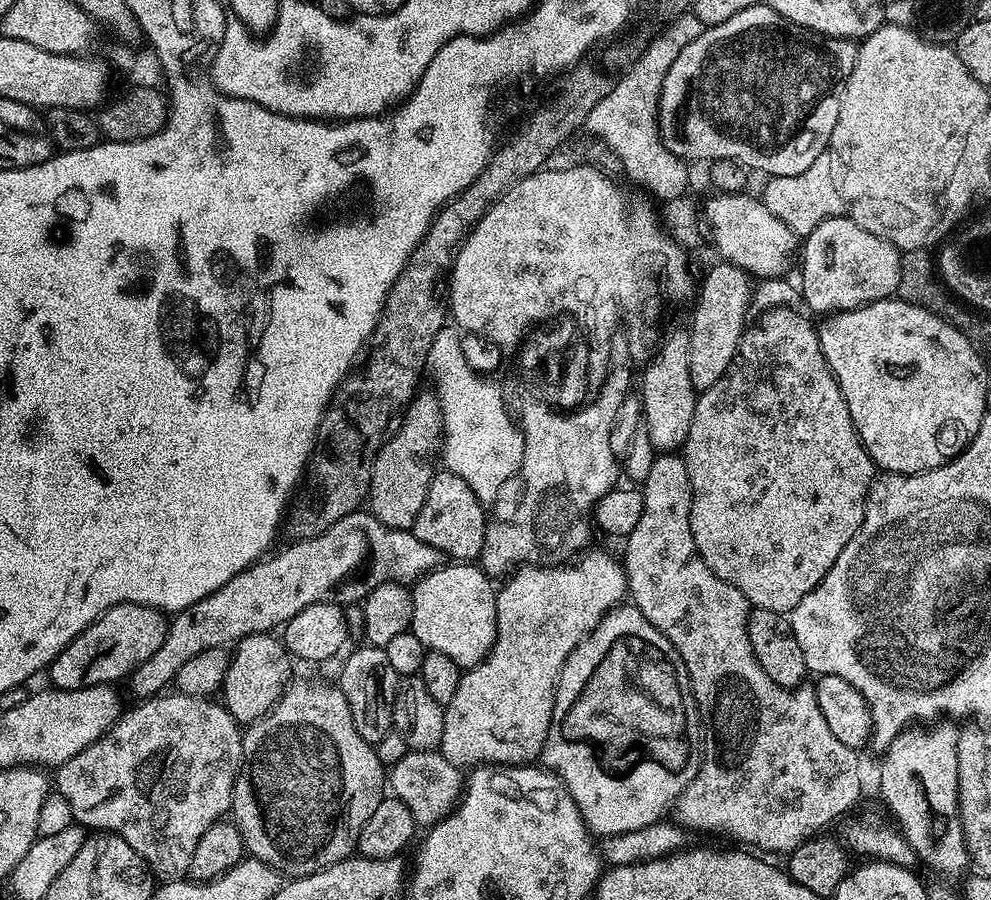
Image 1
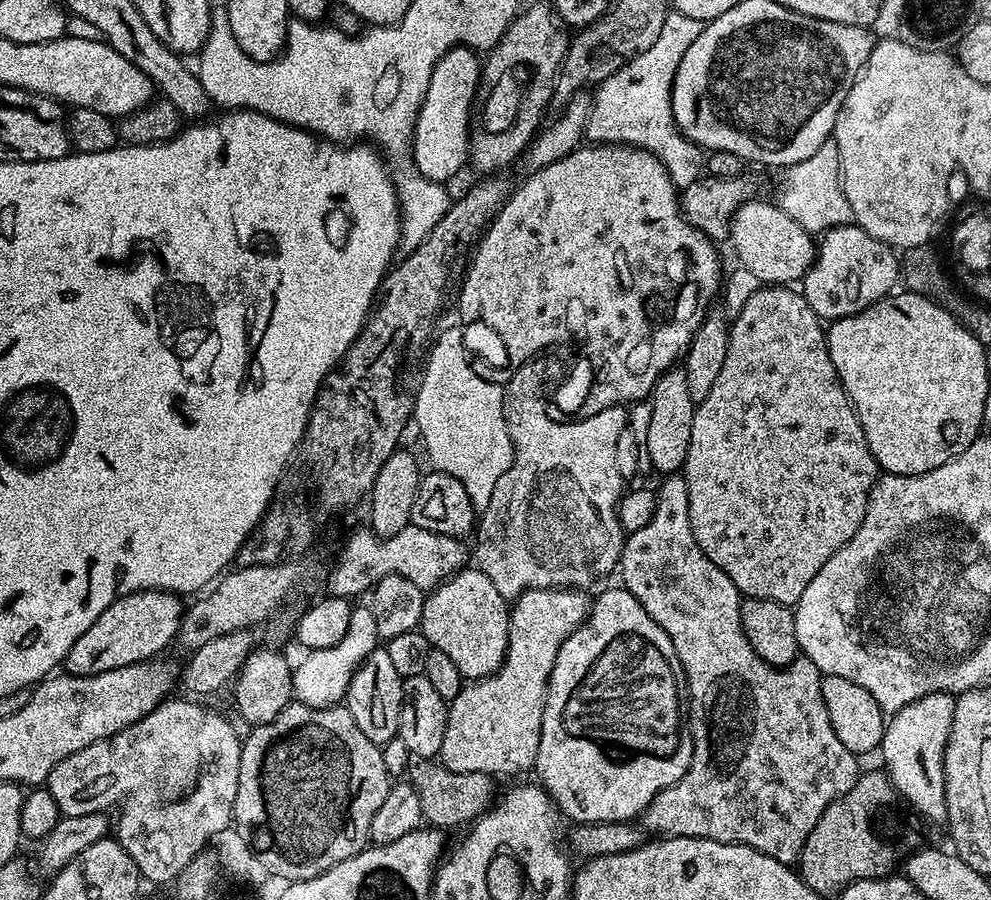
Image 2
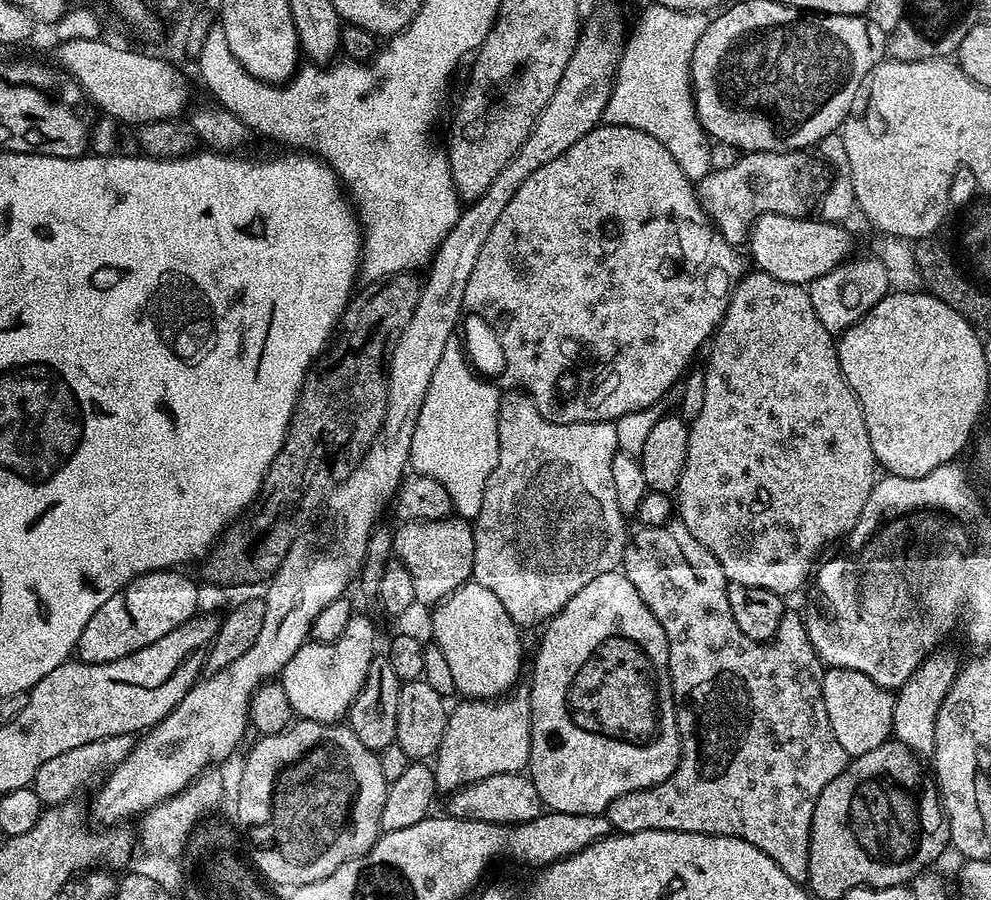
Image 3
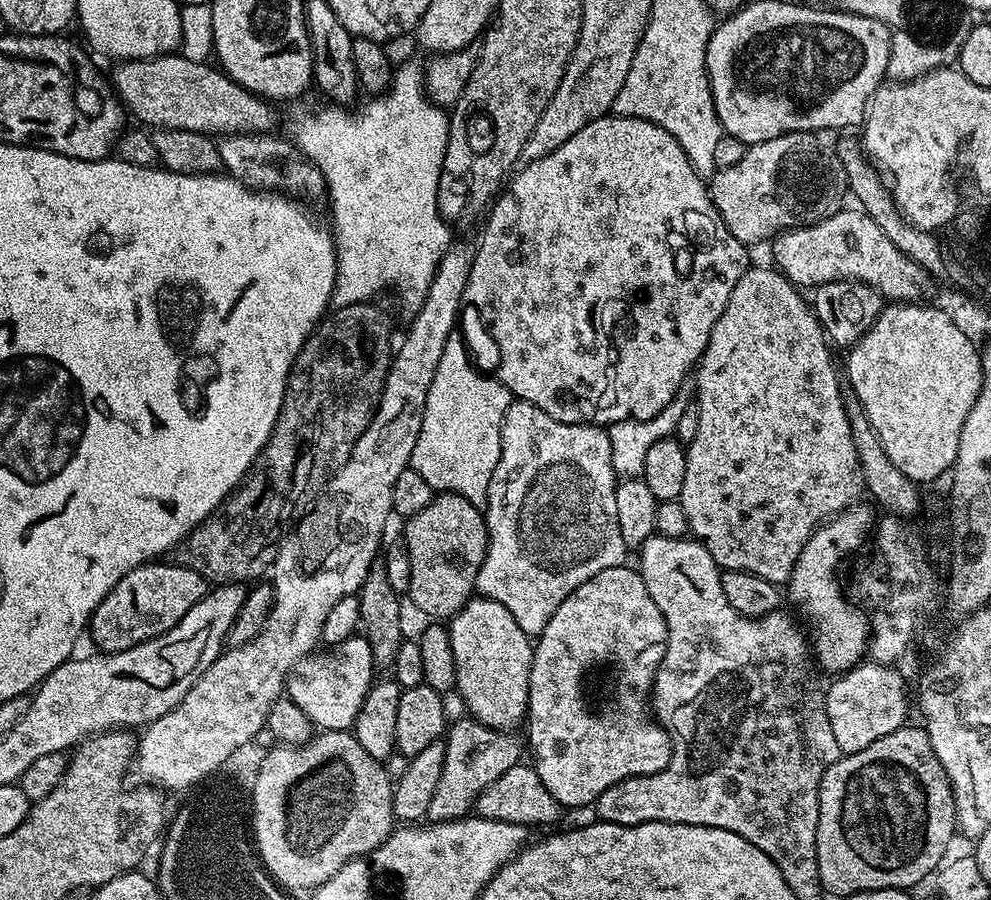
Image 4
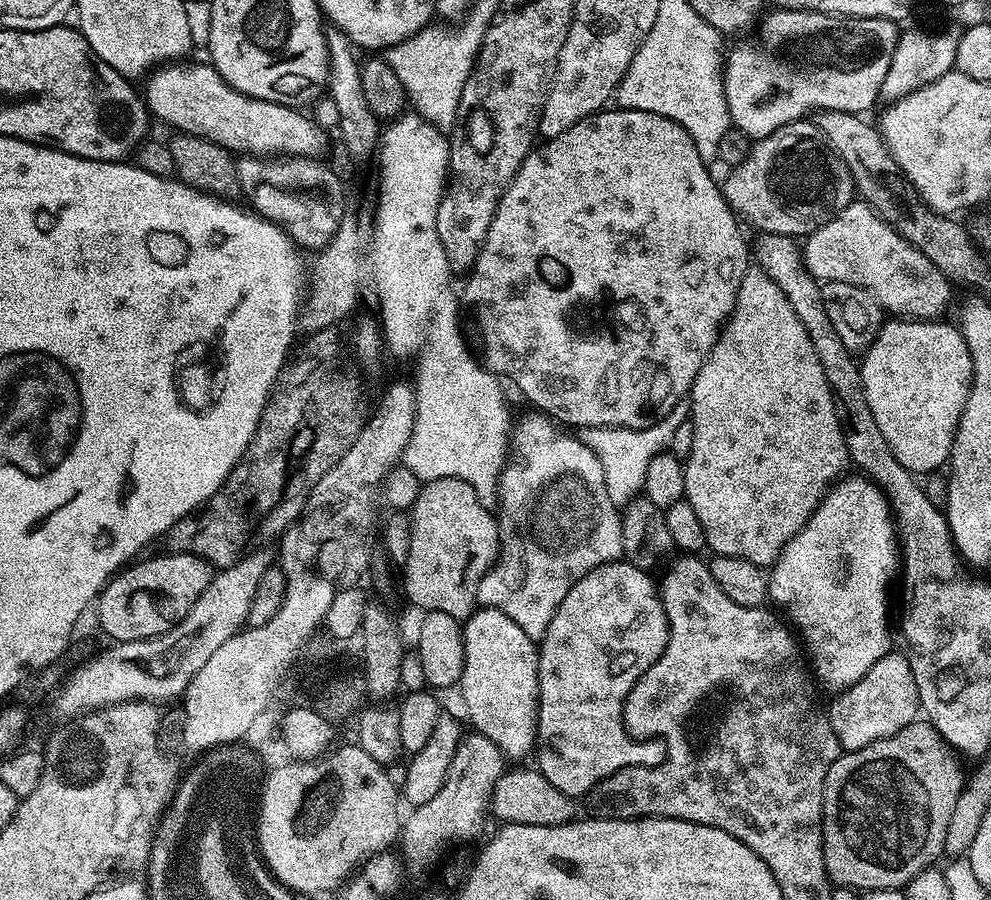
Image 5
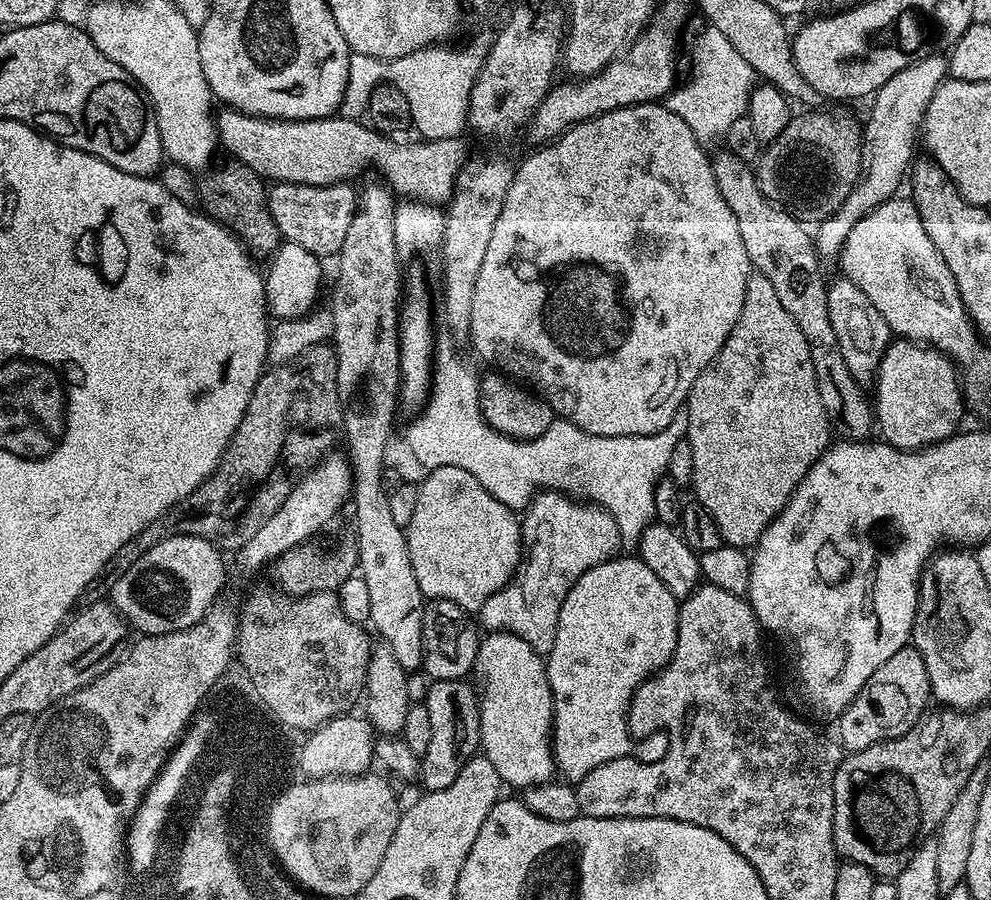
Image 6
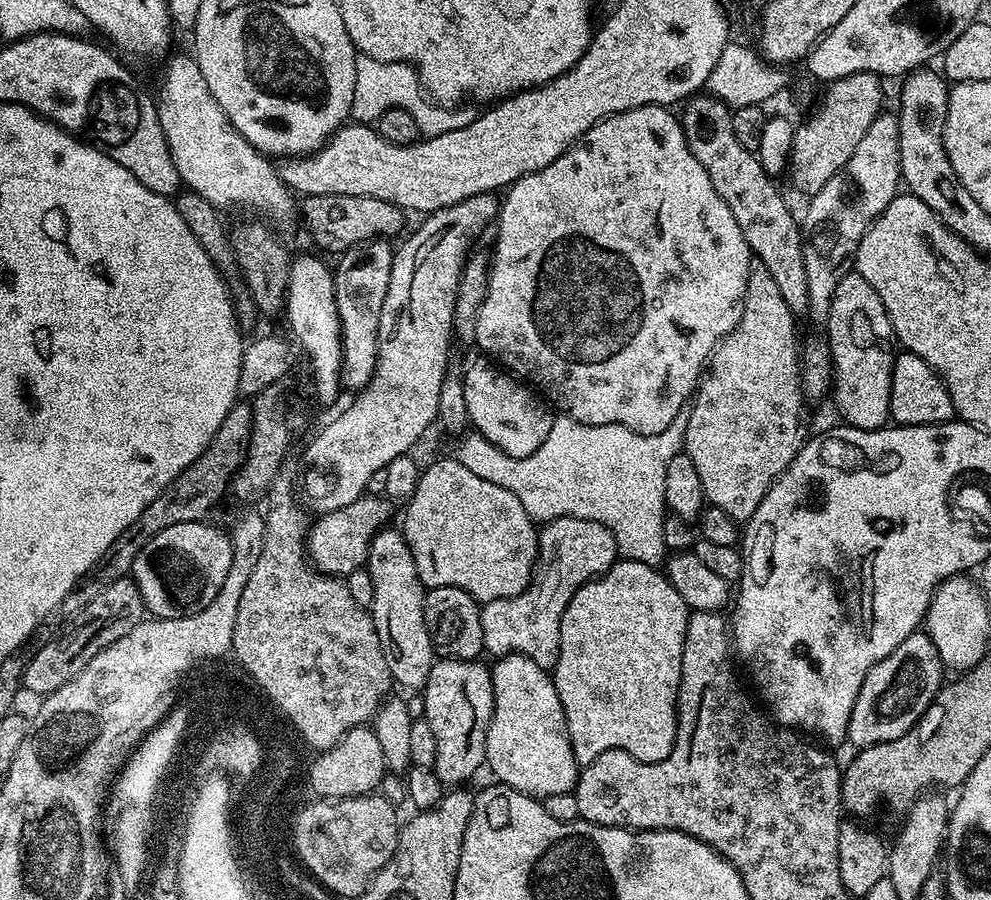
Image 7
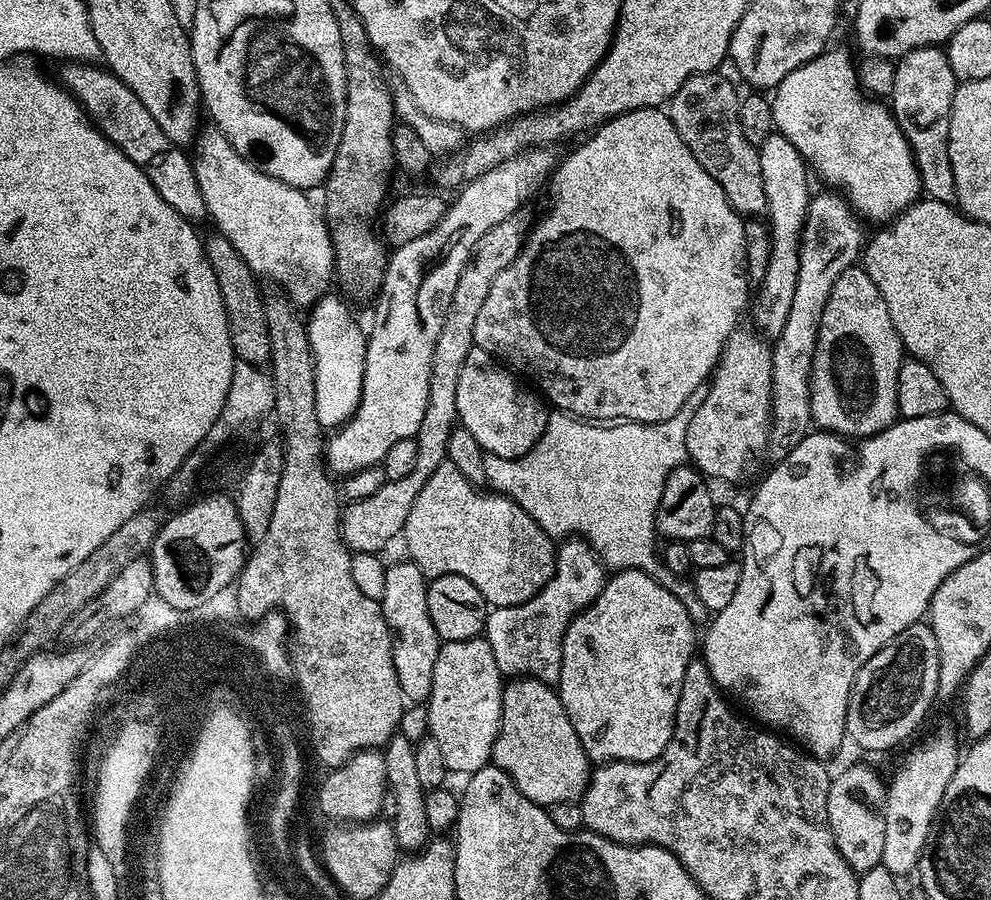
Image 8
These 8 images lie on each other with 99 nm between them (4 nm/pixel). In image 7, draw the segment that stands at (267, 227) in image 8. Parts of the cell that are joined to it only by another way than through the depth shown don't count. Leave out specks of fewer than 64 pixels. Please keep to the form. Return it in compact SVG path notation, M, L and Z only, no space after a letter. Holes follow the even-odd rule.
M191 55L176 56L169 62L168 69L164 72L164 85L160 88L160 96L158 95L158 111L162 130L168 139L170 152L174 158L174 164L178 166L181 181L189 189L200 194L202 198L206 198L206 201L217 210L241 208L244 212L257 212L260 215L257 217L263 218L273 225L290 219L292 211L297 211L298 204L292 201L294 193L280 180L277 165L264 153L259 152L253 144L246 142L246 138L242 138L242 134L238 134L238 130L230 122L230 118L226 118L225 112L215 102L214 96L210 94L195 57Z

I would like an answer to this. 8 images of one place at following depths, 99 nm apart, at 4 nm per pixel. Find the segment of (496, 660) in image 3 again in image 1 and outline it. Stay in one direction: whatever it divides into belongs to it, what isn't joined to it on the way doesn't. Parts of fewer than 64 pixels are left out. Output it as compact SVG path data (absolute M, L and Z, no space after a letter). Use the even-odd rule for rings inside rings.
M448 562L437 566L411 585L412 627L411 632L424 644L425 649L446 654L462 669L473 668L492 651L496 640L496 593L493 581L483 568L472 562Z

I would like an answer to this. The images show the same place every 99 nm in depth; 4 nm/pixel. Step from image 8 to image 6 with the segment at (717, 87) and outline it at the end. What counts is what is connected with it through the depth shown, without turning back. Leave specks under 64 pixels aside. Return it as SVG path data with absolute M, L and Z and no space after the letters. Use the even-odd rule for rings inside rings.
M720 150L717 156L711 157L714 178L718 182L718 190L722 190L722 198L726 198L726 206L734 210L734 218L738 218L738 234L742 234L742 246L746 246L749 265L755 271L761 272L774 286L778 294L778 302L798 322L798 330L806 334L806 342L810 346L810 358L814 362L814 374L818 382L818 394L822 398L822 406L828 415L828 422L833 429L845 440L867 441L874 432L874 408L864 397L865 389L856 381L854 374L850 374L850 366L846 366L846 358L842 358L842 346L838 346L838 334L834 334L834 322L830 322L828 309L828 284L824 280L824 272L820 269L821 257L816 255L814 236L808 232L803 223L791 212L781 210L772 201L767 200L756 181L756 173L749 165L743 164L734 154L727 150Z

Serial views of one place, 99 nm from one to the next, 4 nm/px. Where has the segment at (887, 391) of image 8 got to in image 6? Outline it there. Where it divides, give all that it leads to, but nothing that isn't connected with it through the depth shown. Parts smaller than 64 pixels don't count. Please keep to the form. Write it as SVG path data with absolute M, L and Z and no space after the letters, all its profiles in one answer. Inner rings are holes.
M837 278L828 284L828 309L830 322L834 322L834 334L838 334L838 346L842 346L842 358L846 358L846 366L850 366L850 374L862 386L875 381L876 371L882 362L884 352L890 343L888 323L874 310L874 302L854 286L854 282Z

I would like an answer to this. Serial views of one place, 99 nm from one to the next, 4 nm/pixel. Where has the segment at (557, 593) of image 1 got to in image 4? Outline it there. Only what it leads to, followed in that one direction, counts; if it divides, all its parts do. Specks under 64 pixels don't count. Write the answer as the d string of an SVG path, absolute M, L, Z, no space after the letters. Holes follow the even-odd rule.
M465 718L449 727L444 744L444 769L442 778L438 778L438 790L434 790L434 798L430 802L427 819L432 822L458 820L469 815L470 809L490 782L494 782L506 770L521 763L520 744L515 735L508 732L497 732L488 728L479 720Z

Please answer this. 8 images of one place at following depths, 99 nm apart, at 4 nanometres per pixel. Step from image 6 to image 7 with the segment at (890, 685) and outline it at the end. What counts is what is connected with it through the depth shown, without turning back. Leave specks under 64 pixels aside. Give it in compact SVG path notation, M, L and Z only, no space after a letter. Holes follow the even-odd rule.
M927 631L912 632L866 674L866 682L862 682L862 690L858 690L858 698L850 714L848 740L856 743L857 749L862 749L869 748L871 744L897 740L912 731L942 687L940 672L942 665L938 650Z

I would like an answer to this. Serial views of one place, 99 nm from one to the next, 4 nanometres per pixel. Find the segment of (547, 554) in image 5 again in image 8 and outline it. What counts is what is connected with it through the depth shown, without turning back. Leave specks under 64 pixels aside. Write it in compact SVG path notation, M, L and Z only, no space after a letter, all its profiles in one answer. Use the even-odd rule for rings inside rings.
M568 538L556 548L556 571L550 582L534 598L518 606L492 608L486 621L486 639L498 662L501 673L508 678L531 678L552 686L559 681L562 666L564 631L570 622L590 607L602 594L606 568L599 556L583 538Z

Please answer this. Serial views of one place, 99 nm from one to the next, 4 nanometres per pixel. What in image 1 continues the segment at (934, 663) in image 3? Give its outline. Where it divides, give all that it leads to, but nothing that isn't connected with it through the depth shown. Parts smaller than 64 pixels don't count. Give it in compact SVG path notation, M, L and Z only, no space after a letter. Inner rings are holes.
M946 722L938 728L932 728L929 732L912 732L916 730L905 730L894 738L894 742L883 753L884 761L880 764L880 796L884 799L884 804L889 808L891 819L894 821L900 833L904 836L904 841L916 852L917 861L922 865L925 864L932 872L937 872L940 876L956 876L965 867L969 867L968 846L964 841L964 830L960 821L960 799L958 798L958 750L956 749L956 741L958 739L958 730L952 726L948 726Z

